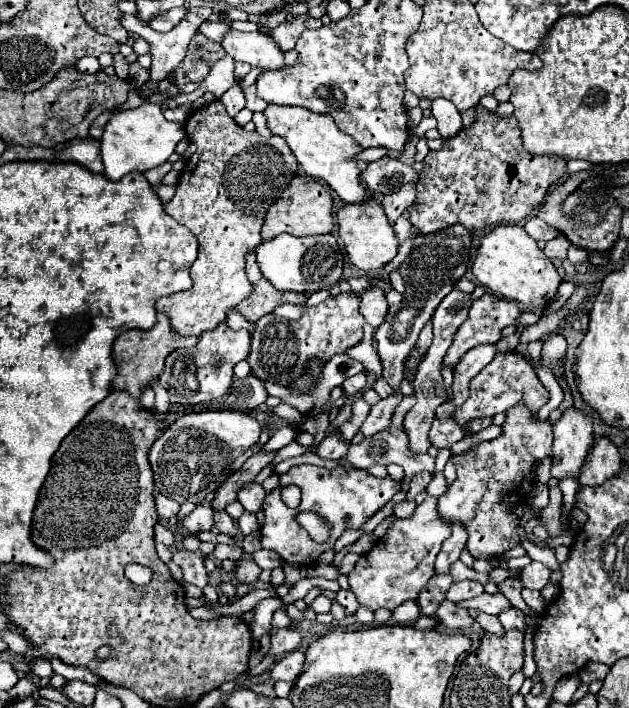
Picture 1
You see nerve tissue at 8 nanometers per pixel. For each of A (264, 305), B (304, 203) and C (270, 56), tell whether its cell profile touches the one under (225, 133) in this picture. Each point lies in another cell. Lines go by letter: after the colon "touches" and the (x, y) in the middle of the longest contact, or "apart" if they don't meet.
A: touches (247, 277)
B: touches (271, 205)
C: apart

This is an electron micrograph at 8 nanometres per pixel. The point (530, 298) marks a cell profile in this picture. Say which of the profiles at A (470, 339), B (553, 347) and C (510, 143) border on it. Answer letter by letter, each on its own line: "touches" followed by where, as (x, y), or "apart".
A: touches (502, 296)
B: apart
C: touches (501, 224)

